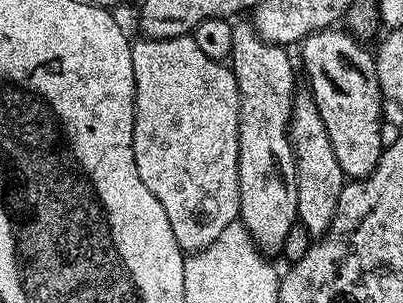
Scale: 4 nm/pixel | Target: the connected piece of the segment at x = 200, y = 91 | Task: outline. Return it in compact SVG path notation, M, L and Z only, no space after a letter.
M183 35L166 38L135 39L130 45L132 50L132 70L134 71L134 157L136 170L140 170L140 178L152 194L164 206L164 214L168 214L168 222L172 226L172 234L176 234L176 242L183 253L198 254L215 244L224 234L228 226L232 226L239 219L241 213L240 200L240 170L238 169L238 155L240 154L240 120L242 114L242 99L238 93L238 83L234 77L233 68L221 60L213 60L196 46L193 35Z

